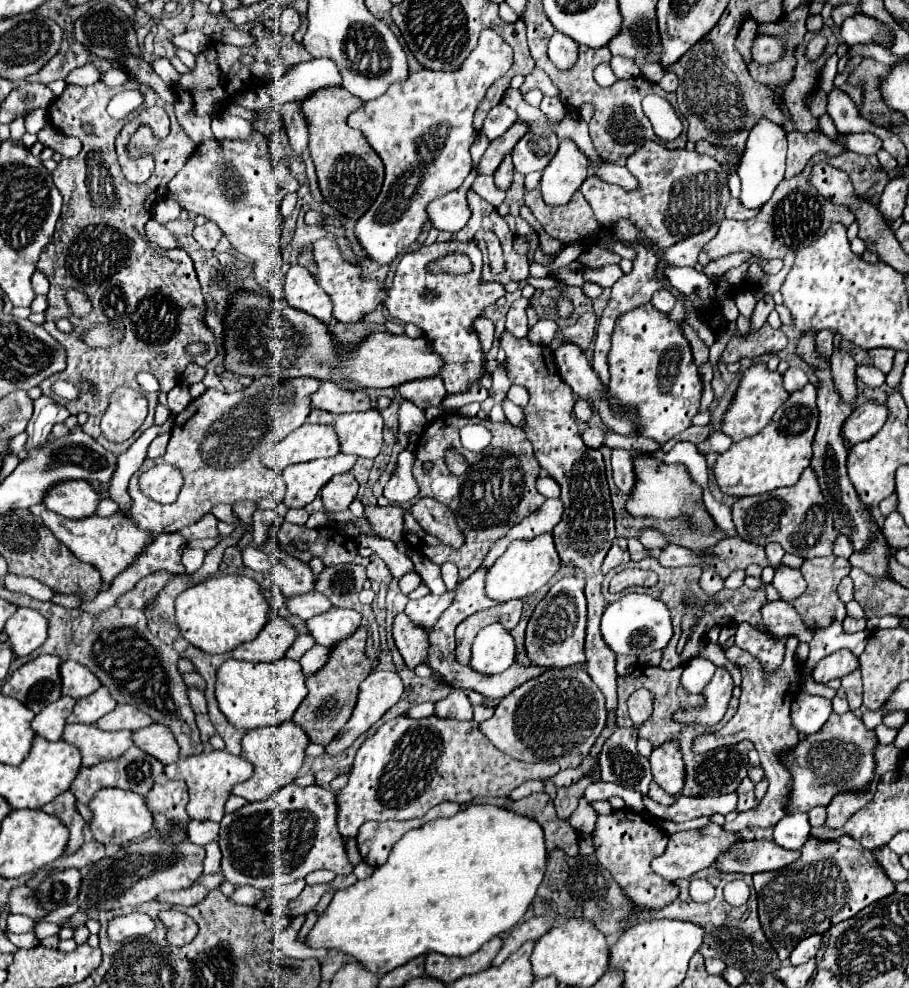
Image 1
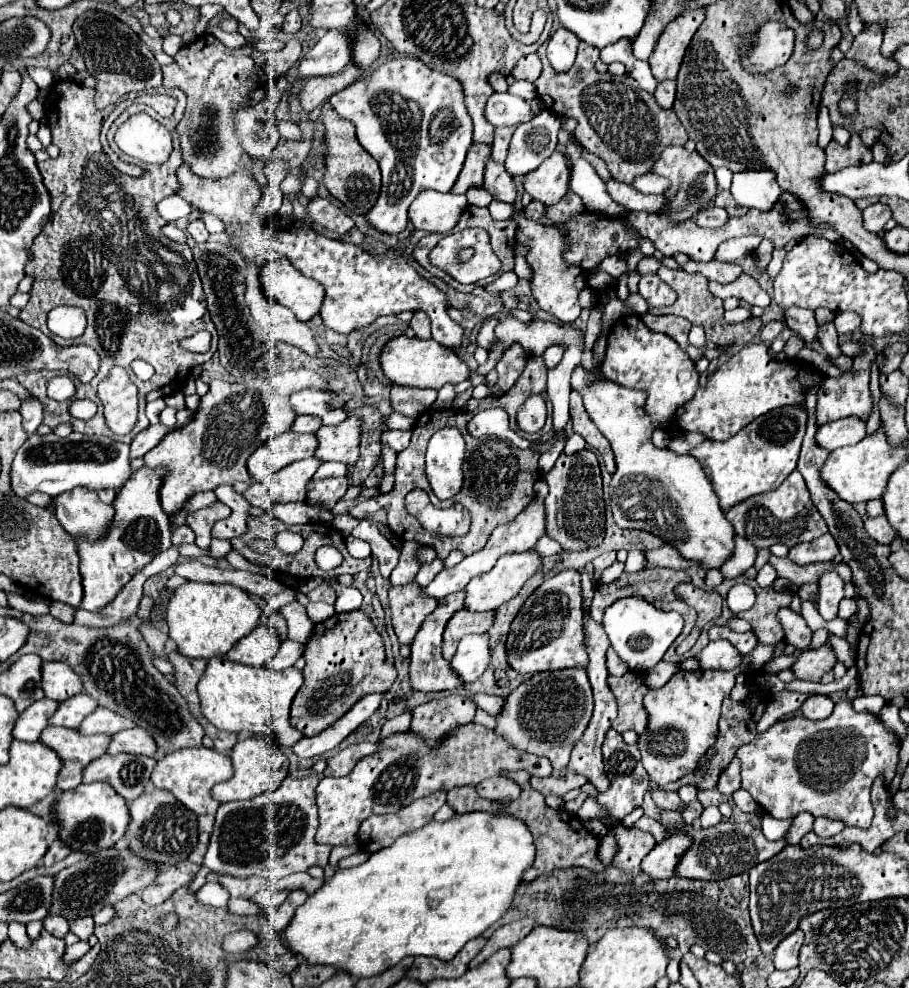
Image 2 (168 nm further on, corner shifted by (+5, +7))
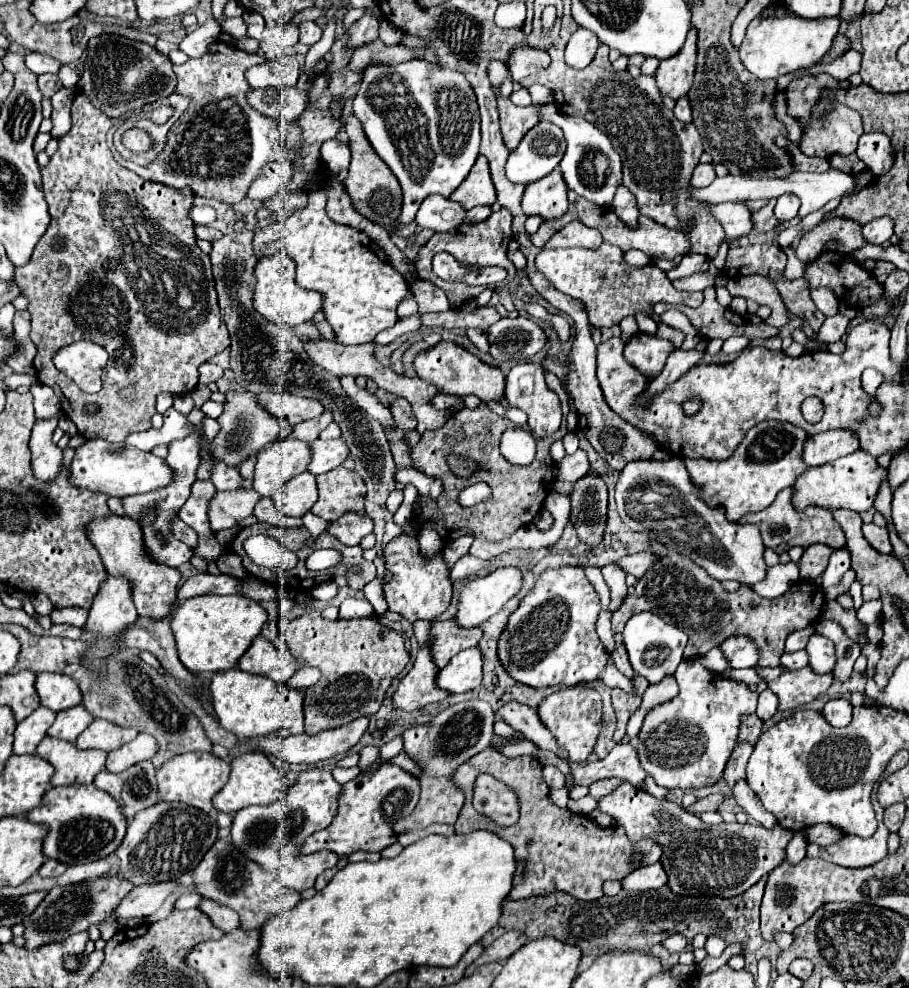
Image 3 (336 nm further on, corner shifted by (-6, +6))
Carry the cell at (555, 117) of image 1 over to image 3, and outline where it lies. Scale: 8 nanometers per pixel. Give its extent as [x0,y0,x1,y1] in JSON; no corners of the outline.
[613,186,639,228]

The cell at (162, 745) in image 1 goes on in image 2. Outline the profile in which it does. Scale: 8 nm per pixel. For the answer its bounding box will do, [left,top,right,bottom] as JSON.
[108,727,156,757]

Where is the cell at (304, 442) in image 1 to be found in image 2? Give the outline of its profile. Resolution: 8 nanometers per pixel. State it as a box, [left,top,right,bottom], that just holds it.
[248,431,318,481]

